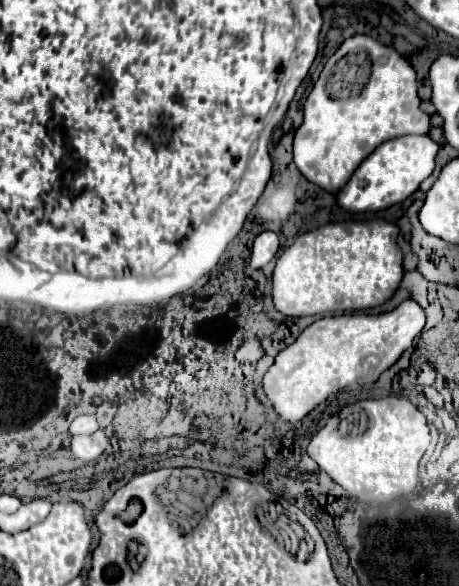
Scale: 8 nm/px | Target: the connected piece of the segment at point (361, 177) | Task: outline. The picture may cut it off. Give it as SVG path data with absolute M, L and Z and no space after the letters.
M398 136L380 144L350 176L346 186L336 194L336 200L342 208L350 212L382 210L392 204L406 200L412 192L418 190L420 182L434 172L434 158L440 146L430 136Z

